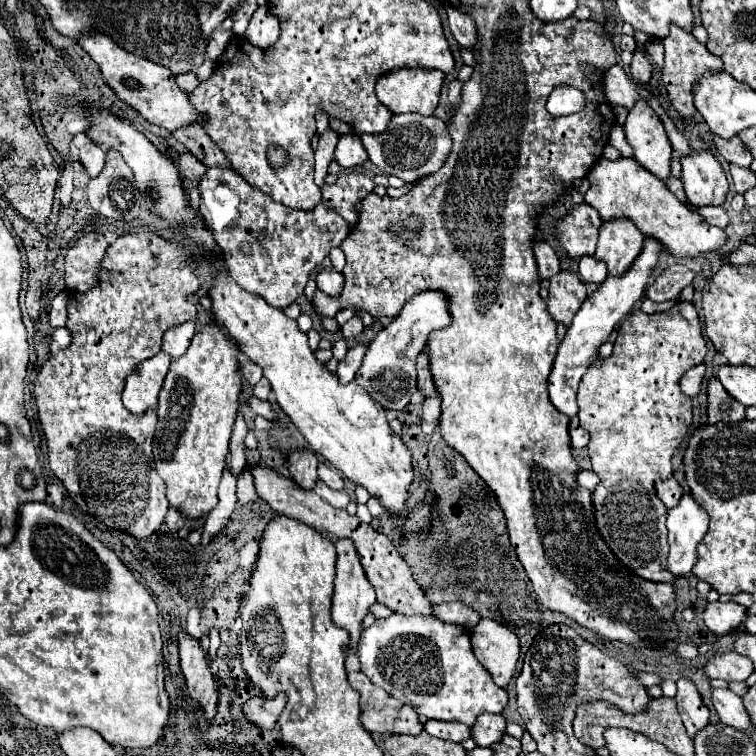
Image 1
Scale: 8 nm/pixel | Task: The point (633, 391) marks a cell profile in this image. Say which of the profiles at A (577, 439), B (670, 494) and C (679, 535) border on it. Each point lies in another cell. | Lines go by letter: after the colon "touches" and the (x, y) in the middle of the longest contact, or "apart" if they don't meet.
A: touches (585, 430)
B: touches (658, 494)
C: touches (669, 546)

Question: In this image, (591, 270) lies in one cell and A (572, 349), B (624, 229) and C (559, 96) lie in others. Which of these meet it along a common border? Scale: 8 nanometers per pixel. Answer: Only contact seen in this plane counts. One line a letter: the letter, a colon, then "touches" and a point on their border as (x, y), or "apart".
A: touches (602, 282)
B: touches (604, 261)
C: apart

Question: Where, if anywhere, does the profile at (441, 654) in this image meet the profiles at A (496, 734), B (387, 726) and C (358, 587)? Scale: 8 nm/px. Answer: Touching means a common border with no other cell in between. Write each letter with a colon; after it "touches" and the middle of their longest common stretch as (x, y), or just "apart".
A: touches (485, 713)
B: touches (389, 693)
C: touches (360, 641)

